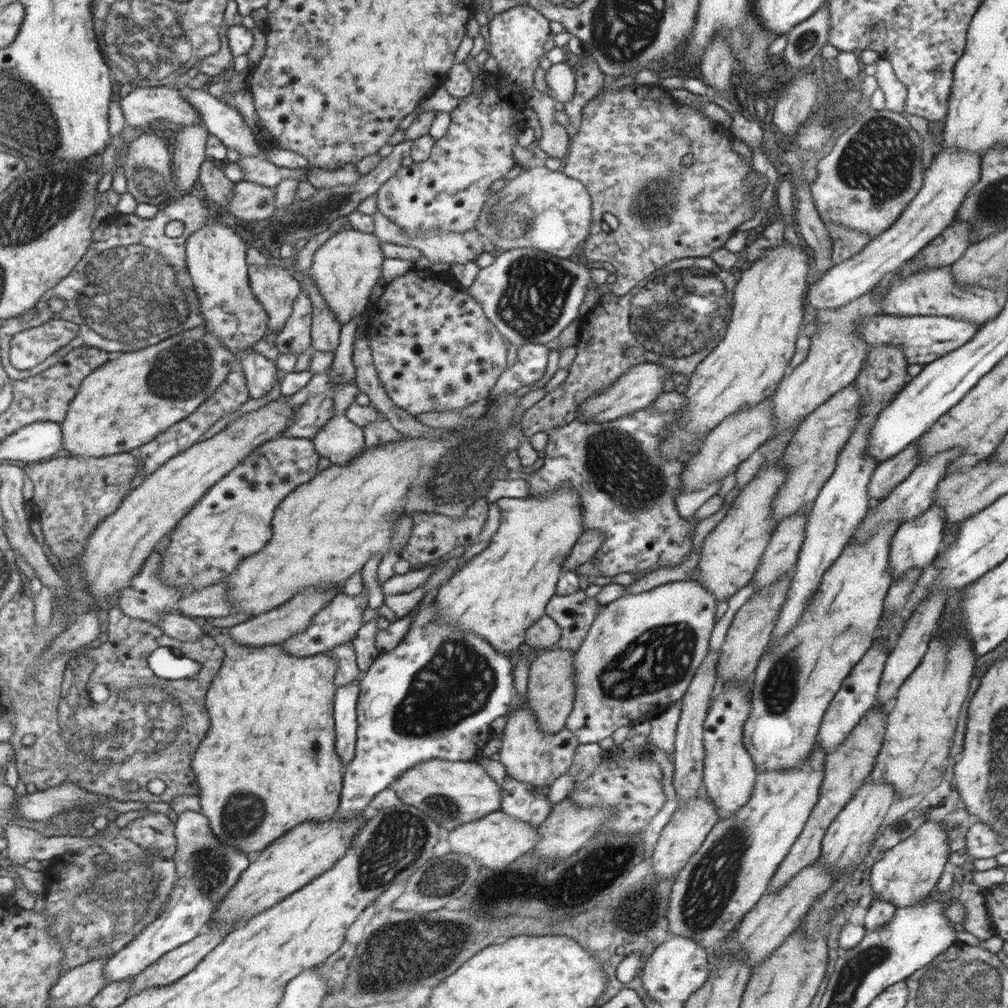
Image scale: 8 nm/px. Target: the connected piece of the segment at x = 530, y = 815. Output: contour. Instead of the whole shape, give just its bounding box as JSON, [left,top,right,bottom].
[499,775,550,827]

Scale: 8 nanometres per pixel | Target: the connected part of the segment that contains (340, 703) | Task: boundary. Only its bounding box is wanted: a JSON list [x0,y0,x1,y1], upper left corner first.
[335,677,361,766]

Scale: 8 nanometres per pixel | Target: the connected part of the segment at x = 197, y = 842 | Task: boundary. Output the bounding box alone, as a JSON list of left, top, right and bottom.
[104,811,252,984]

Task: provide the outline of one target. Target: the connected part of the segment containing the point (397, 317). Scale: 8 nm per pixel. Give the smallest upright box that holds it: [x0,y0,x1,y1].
[365,265,505,415]

